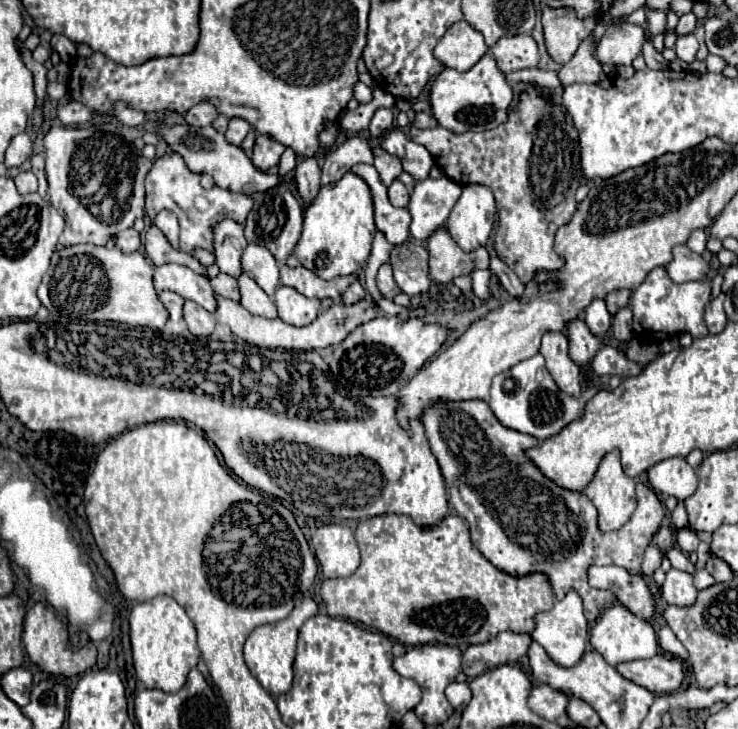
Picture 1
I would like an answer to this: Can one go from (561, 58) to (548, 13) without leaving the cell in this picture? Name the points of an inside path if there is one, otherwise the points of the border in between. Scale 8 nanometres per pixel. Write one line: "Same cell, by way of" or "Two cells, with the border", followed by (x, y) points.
Same cell, by way of (553, 35)

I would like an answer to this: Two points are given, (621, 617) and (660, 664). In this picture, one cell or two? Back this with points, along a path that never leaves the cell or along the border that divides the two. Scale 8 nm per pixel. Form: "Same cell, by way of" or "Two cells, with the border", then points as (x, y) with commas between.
Two cells, with the border (616, 667), (619, 666), (621, 663), (641, 659), (650, 659), (651, 657), (655, 657), (655, 655), (658, 655), (661, 651)

